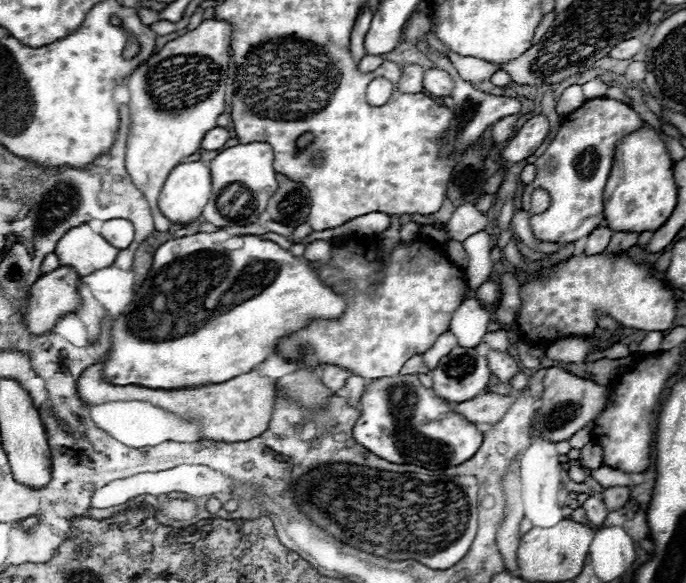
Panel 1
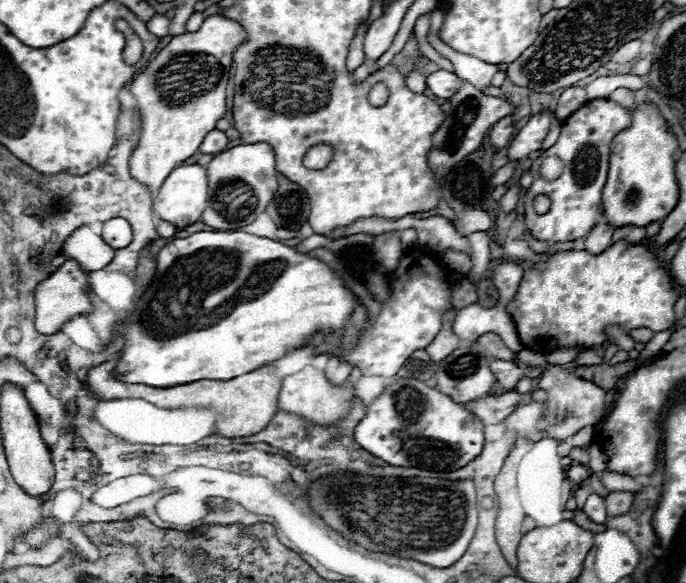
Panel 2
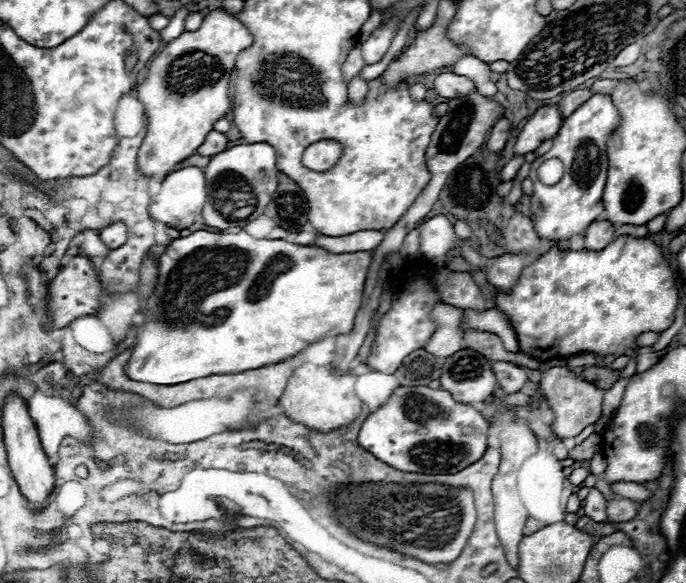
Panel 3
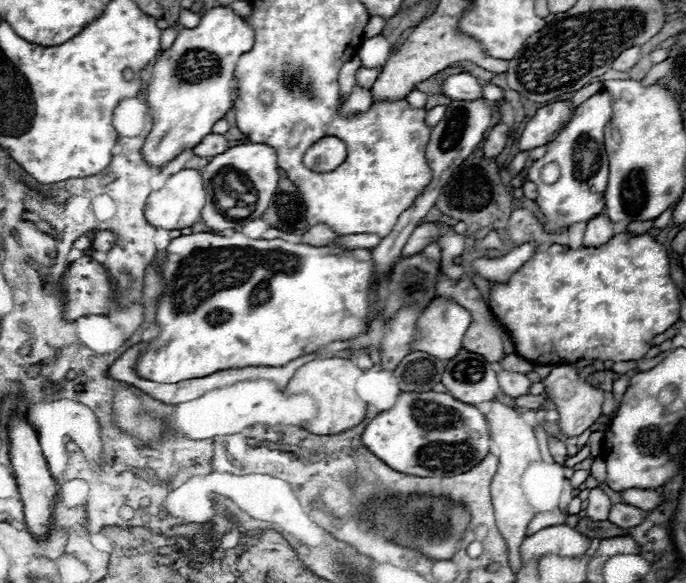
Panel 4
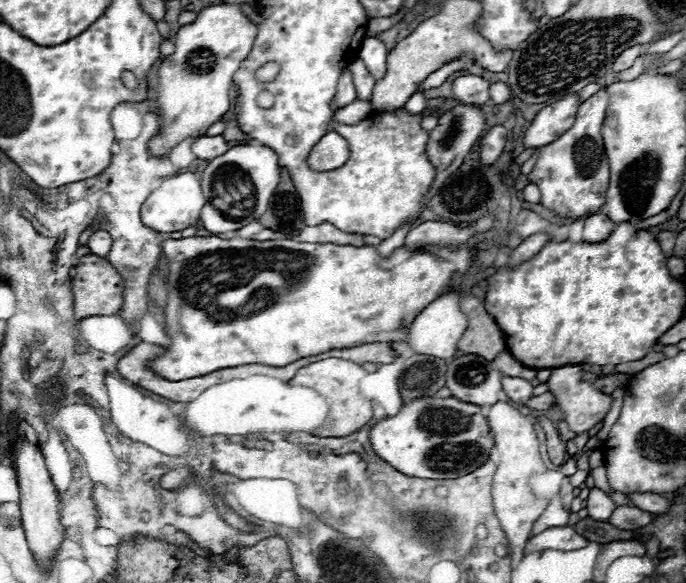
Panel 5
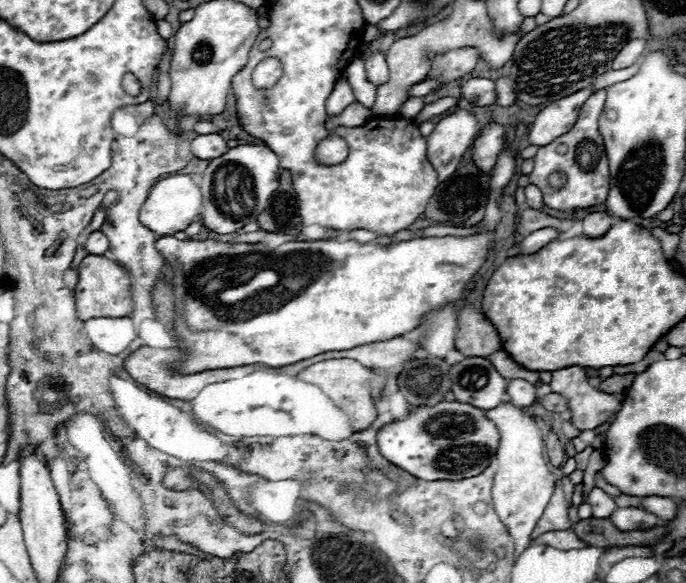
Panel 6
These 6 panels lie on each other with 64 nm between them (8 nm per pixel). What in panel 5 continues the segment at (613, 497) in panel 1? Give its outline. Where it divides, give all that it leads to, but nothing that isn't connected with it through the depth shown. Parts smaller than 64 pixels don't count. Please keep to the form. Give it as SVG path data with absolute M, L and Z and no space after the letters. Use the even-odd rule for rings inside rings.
M618 506L610 516L610 524L614 524L616 528L622 528L622 530L638 530L638 528L650 524L652 520L654 520L654 514L634 508L634 506Z

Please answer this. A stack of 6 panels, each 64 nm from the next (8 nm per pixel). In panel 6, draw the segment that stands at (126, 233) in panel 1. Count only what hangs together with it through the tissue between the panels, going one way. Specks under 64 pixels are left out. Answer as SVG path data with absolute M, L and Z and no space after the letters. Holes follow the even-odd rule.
M92 232L86 246L88 246L88 254L106 254L108 252L108 240L102 232Z

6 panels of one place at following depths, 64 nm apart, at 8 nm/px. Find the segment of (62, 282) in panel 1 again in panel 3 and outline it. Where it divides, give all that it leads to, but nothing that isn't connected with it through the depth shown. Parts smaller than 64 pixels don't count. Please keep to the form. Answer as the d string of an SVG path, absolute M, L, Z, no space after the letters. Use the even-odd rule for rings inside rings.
M84 256L72 258L60 270L60 274L50 282L48 306L50 306L52 314L54 314L52 326L56 326L56 328L68 326L72 320L76 320L80 316L98 314L100 308L102 308L102 282L98 278L96 266L92 266L92 262L88 262L88 258L84 258Z

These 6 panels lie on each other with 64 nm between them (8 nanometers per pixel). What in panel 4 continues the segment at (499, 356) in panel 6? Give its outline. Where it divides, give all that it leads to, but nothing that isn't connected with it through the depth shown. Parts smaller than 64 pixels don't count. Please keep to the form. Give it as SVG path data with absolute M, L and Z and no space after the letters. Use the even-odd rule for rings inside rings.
M506 354L498 364L500 364L500 368L504 368L508 372L520 372L520 374L530 374L534 370L534 366L530 362L522 360L516 354Z

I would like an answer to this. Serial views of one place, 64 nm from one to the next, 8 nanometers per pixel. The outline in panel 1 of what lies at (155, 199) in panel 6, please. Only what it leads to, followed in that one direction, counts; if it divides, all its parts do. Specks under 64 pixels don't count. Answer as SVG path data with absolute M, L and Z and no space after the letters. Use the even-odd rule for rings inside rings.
M182 162L170 172L158 196L158 208L170 222L188 224L202 216L210 196L208 166L204 162Z

